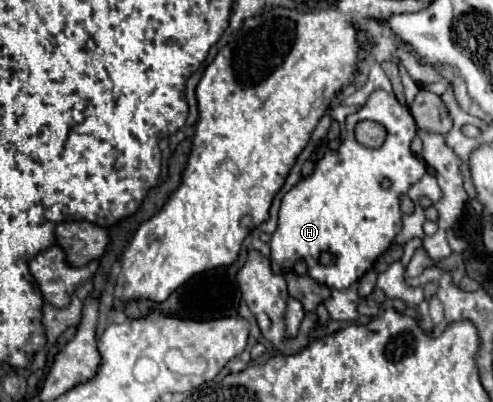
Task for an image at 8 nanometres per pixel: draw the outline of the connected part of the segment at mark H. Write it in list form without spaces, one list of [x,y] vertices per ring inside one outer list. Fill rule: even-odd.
[[[373,91],[367,99],[367,105],[361,107],[357,113],[347,117],[347,139],[341,141],[339,149],[331,149],[325,153],[321,161],[317,161],[315,171],[309,177],[303,177],[295,187],[291,187],[279,207],[279,221],[277,231],[271,237],[271,269],[273,273],[283,273],[299,259],[307,263],[307,275],[317,281],[319,285],[327,285],[329,289],[347,289],[357,279],[361,279],[371,265],[377,261],[379,255],[387,251],[395,235],[401,231],[401,209],[399,209],[399,195],[407,193],[407,189],[417,183],[425,175],[425,163],[411,153],[411,141],[417,135],[415,121],[411,113],[399,105],[399,101],[385,93],[385,91]],[[359,121],[377,121],[385,127],[387,139],[379,149],[367,149],[361,143],[357,143],[353,129]],[[383,179],[391,181],[389,189],[383,189]],[[323,251],[329,251],[335,259],[331,265],[321,265],[319,255]]]

